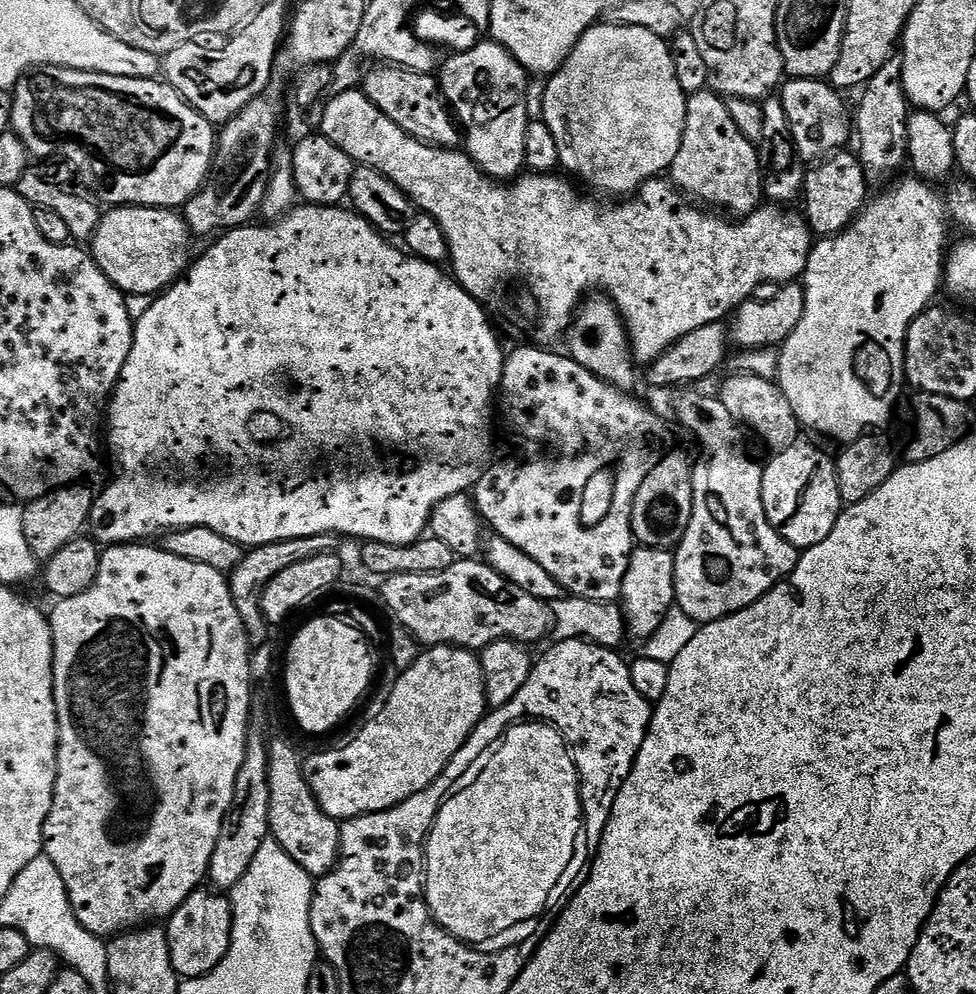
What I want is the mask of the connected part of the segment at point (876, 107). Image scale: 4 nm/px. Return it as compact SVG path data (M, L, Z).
M896 58L885 62L882 70L878 70L878 74L874 74L874 78L870 78L870 82L864 85L859 96L860 106L854 110L854 132L858 140L860 136L858 155L864 163L869 185L883 185L897 175L895 172L900 167L908 164L910 105L908 96L904 93L903 63Z

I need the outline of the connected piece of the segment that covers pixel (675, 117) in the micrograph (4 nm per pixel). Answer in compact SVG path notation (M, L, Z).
M597 22L586 29L563 66L547 77L542 118L554 133L554 142L558 142L561 165L568 167L573 177L581 176L590 187L612 196L608 198L628 198L639 192L647 180L667 173L674 158L678 158L688 96L678 86L667 39L638 25L604 23Z

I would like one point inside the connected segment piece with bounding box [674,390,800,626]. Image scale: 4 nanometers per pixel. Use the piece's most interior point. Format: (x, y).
(730, 557)

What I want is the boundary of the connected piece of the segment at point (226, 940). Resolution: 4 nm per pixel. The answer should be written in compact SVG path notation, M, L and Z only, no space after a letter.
M216 890L204 891L191 892L186 902L175 908L166 920L170 962L176 975L181 978L204 976L210 970L214 970L214 966L218 966L228 953L232 941L231 899Z

